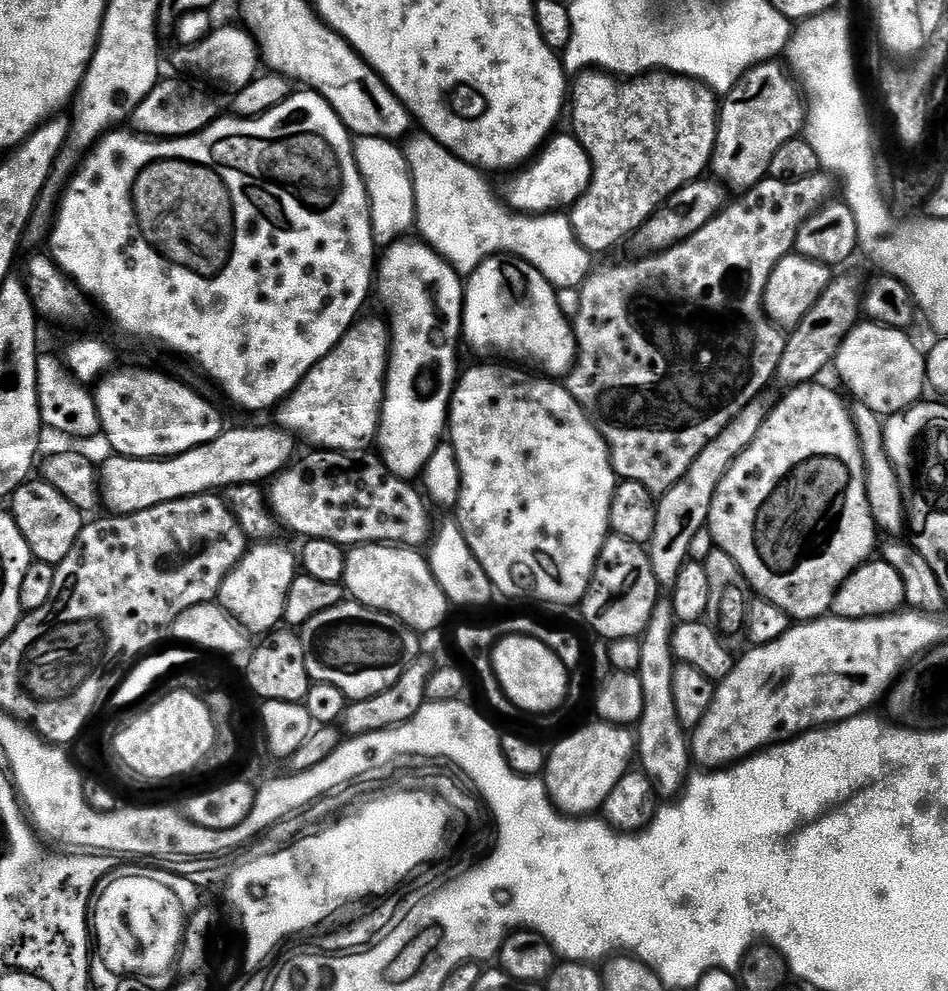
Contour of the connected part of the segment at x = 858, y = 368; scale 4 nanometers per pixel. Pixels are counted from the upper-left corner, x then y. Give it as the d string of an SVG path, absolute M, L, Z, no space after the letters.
M860 322L844 337L842 346L838 350L834 361L834 369L850 391L856 395L855 399L861 404L870 406L882 418L896 416L911 408L914 404L921 403L923 392L926 392L926 359L925 353L908 337L907 331L898 328L887 328L885 324L875 322Z

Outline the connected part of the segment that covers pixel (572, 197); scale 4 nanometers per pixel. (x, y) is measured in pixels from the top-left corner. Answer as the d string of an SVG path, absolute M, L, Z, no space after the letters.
M553 135L539 149L535 159L515 173L517 176L513 178L507 196L515 211L521 214L552 214L557 210L568 210L588 189L592 181L592 159L577 142L575 135L567 135Z

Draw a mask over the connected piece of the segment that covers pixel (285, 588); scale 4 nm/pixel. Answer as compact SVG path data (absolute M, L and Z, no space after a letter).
M253 543L220 587L220 607L225 608L241 628L252 634L271 633L283 621L286 594L290 594L290 586L298 574L297 553L276 543Z

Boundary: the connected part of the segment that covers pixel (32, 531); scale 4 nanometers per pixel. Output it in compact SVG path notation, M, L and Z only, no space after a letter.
M30 478L17 492L13 492L10 497L10 515L15 520L18 530L22 530L22 536L26 538L26 542L32 551L33 560L41 560L47 564L58 565L62 562L62 558L66 558L66 554L70 554L70 550L74 550L74 542L78 542L78 534L82 534L86 523L85 513L78 510L78 506L74 506L74 502L70 502L70 498L66 498L66 494L62 494L48 484L43 478Z

